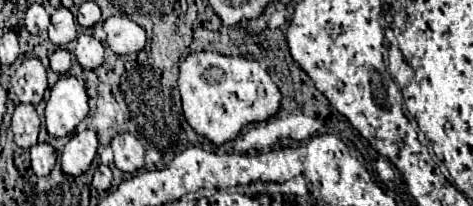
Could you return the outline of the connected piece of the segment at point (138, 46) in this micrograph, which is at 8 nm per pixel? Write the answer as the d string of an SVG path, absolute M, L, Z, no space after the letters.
M112 16L104 22L106 44L114 54L140 52L146 44L146 32L132 20L122 16Z

